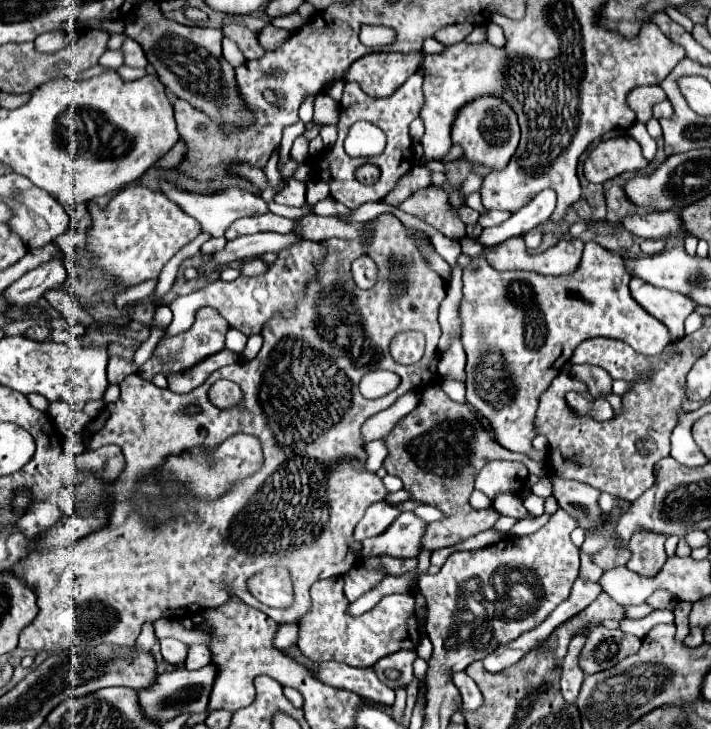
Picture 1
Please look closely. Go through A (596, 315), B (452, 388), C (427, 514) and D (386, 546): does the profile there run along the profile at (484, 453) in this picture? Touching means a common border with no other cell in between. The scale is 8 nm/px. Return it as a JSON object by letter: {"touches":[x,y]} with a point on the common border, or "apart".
{"A":{"touches":[495,436]},"B":{"touches":[448,395]},"C":{"touches":[439,509]},"D":{"touches":[423,536]}}

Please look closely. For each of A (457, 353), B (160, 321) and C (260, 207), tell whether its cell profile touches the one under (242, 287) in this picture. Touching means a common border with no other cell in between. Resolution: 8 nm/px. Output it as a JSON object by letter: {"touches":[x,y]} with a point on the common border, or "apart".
{"A":"apart","B":{"touches":[171,316]},"C":"apart"}

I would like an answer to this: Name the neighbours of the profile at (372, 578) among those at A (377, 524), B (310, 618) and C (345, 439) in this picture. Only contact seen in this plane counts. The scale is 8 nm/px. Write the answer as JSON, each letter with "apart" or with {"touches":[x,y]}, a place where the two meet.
{"A":"apart","B":{"touches":[343,590]},"C":{"touches":[351,568]}}

